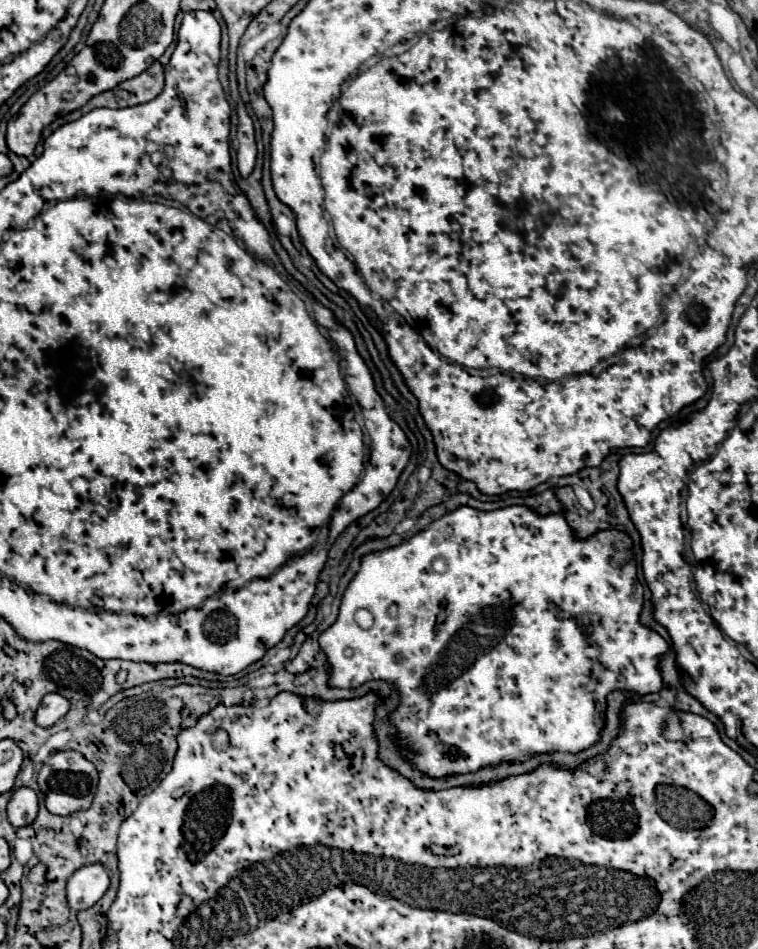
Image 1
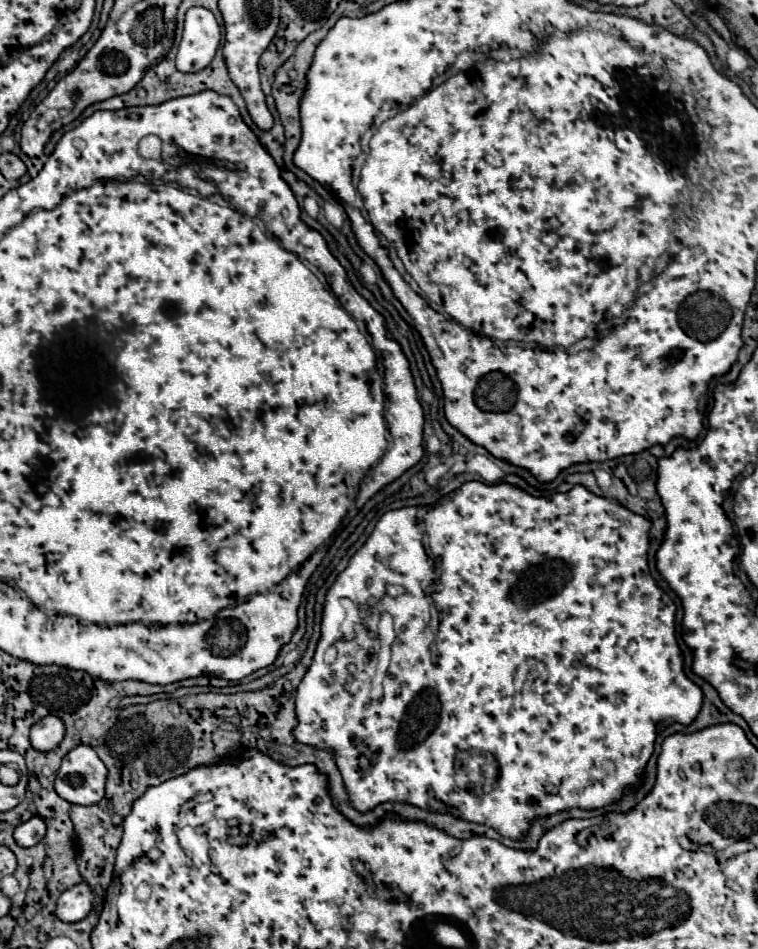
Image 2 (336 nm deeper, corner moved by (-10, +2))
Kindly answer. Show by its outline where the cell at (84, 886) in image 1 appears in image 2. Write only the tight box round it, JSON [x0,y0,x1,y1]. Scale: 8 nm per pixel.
[56,881,94,923]

